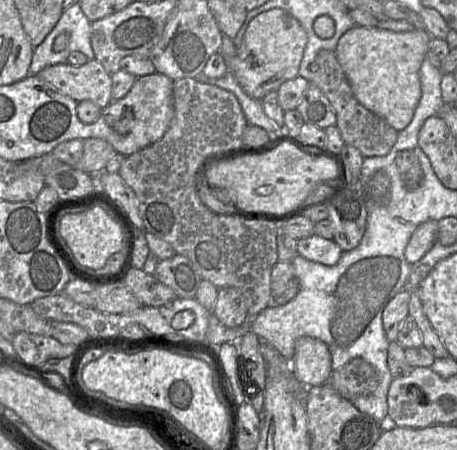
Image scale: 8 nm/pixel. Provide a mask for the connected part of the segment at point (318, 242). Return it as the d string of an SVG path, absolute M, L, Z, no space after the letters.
M313 234L298 240L297 253L307 260L334 266L338 263L343 250L333 239L325 239Z

